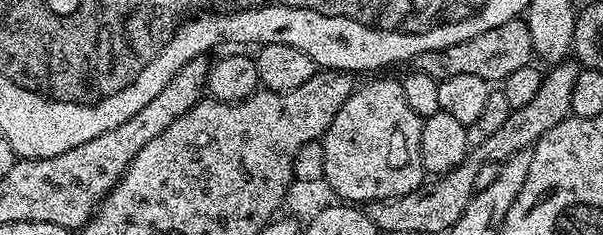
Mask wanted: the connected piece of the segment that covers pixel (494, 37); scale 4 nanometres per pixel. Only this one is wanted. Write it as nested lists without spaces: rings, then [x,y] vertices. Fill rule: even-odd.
[[[525,19],[500,22],[500,26],[492,26],[492,30],[484,30],[484,34],[476,34],[476,38],[468,38],[464,42],[456,42],[441,50],[428,50],[414,57],[413,71],[428,74],[433,80],[447,80],[456,74],[472,74],[476,78],[484,78],[491,82],[501,82],[526,64],[535,59],[532,46],[532,34],[528,34]]]

